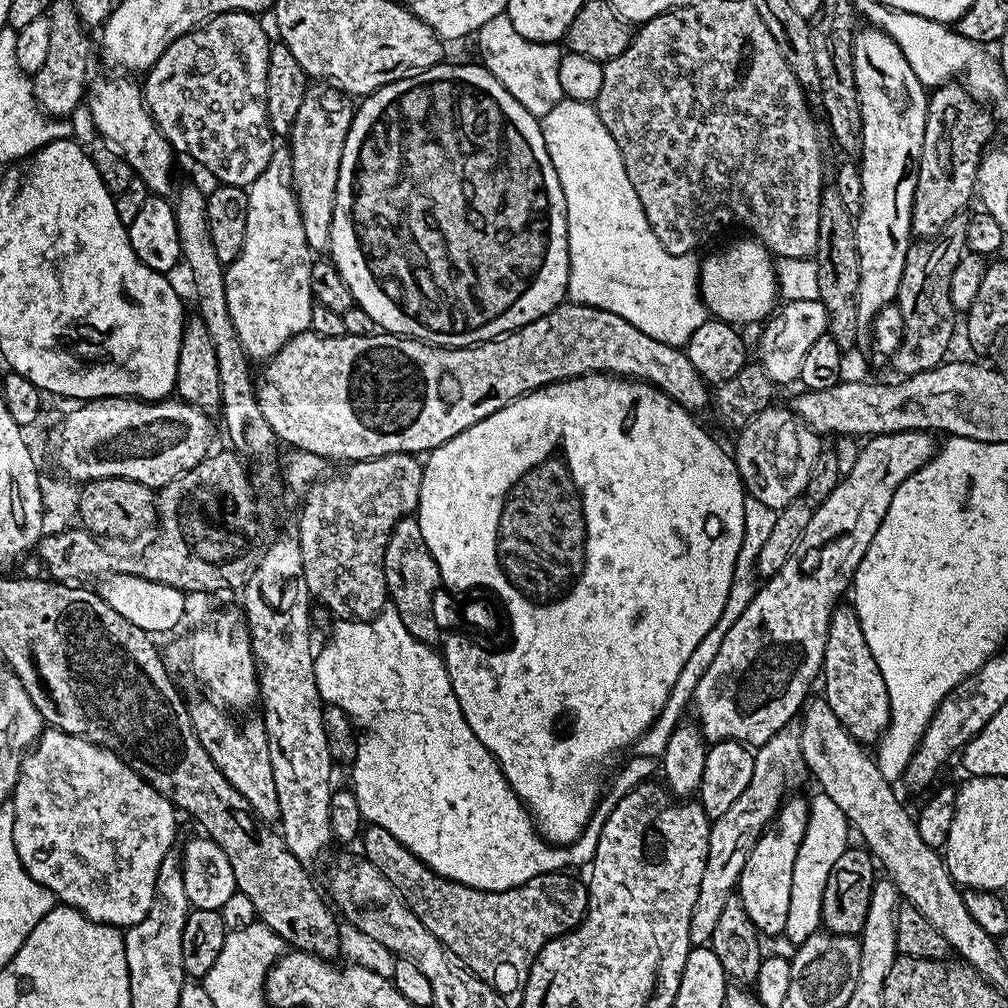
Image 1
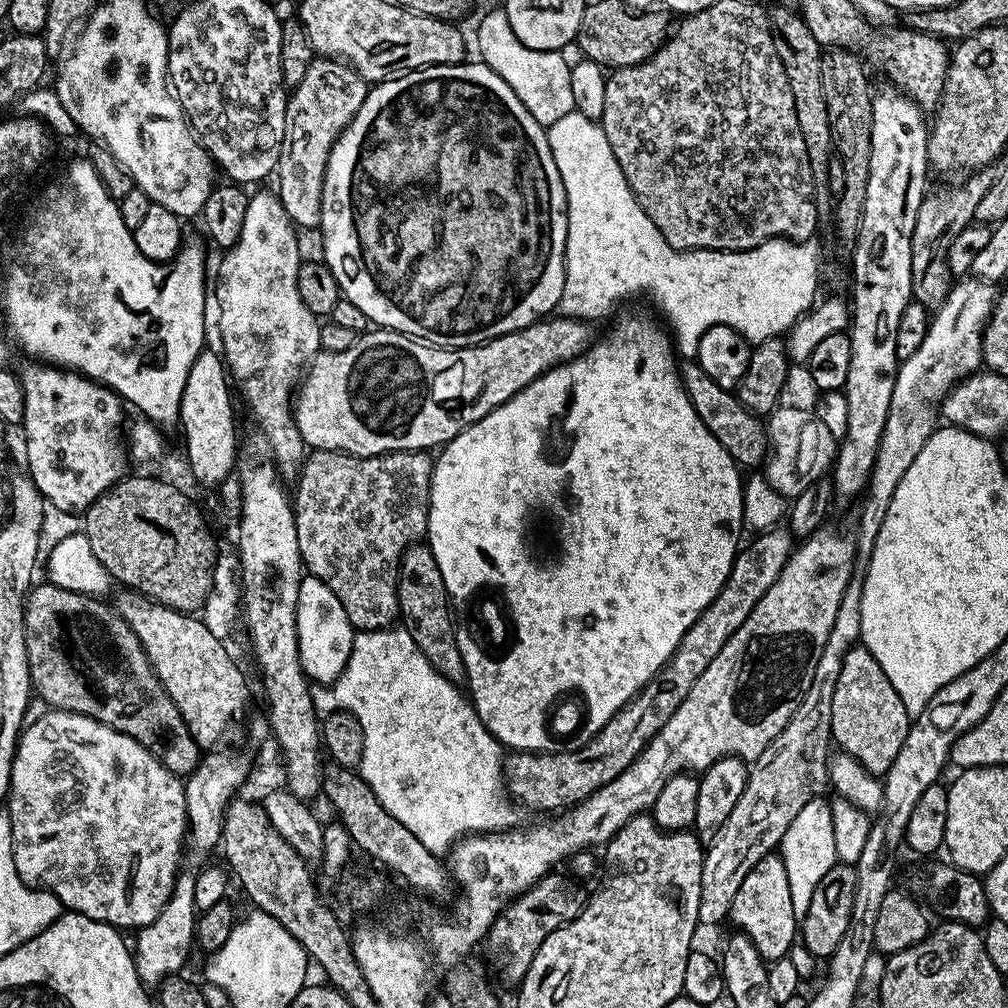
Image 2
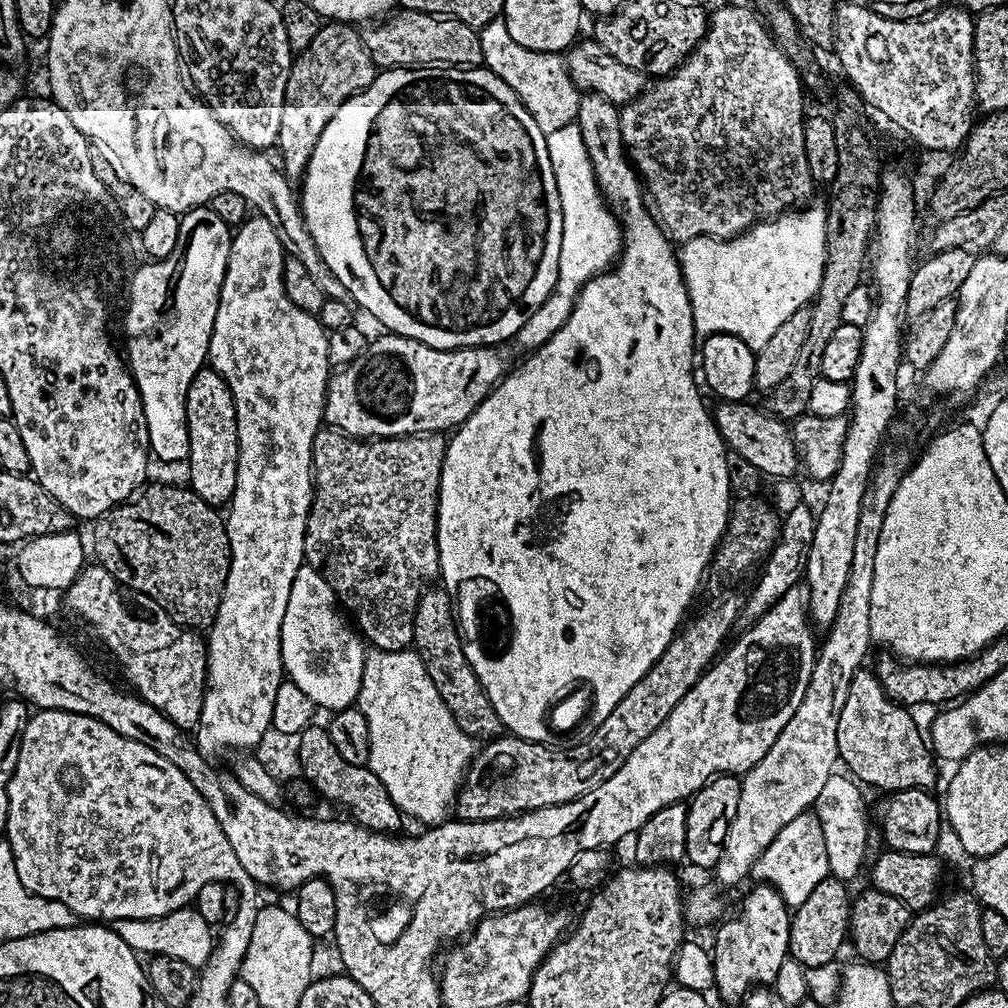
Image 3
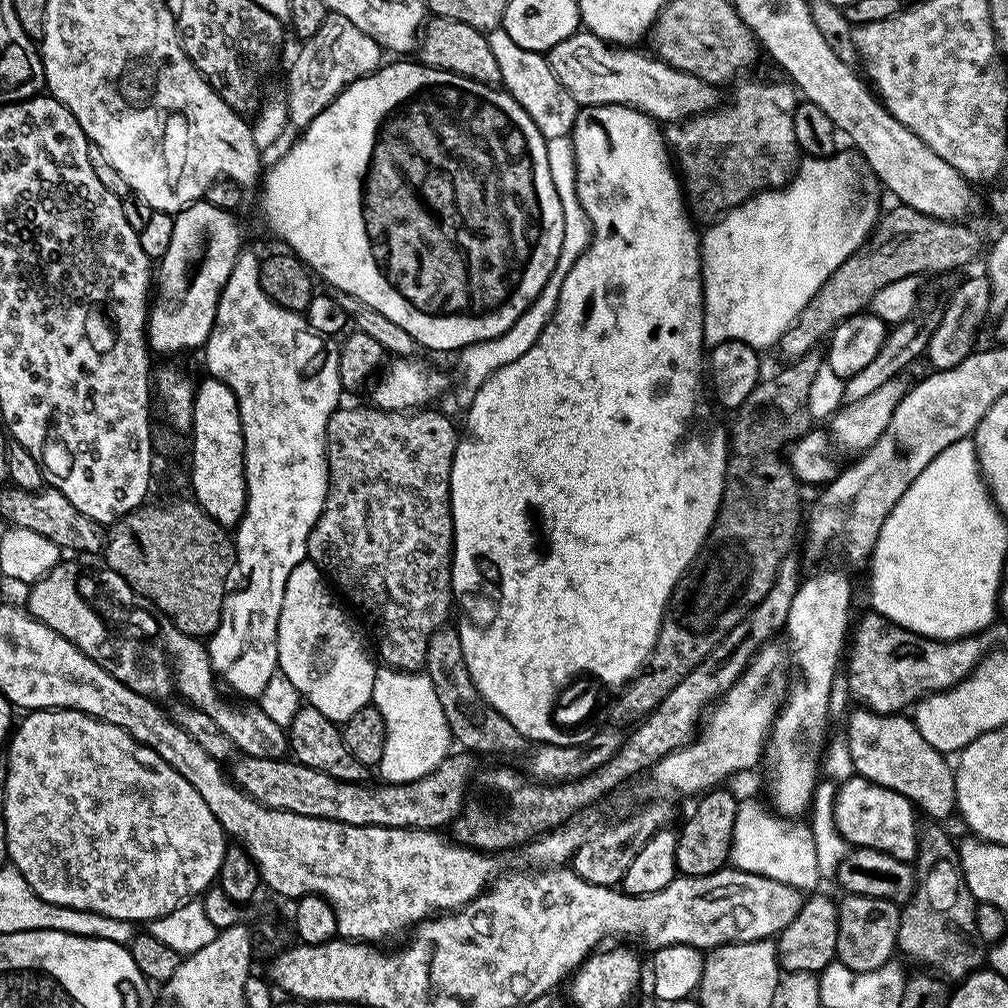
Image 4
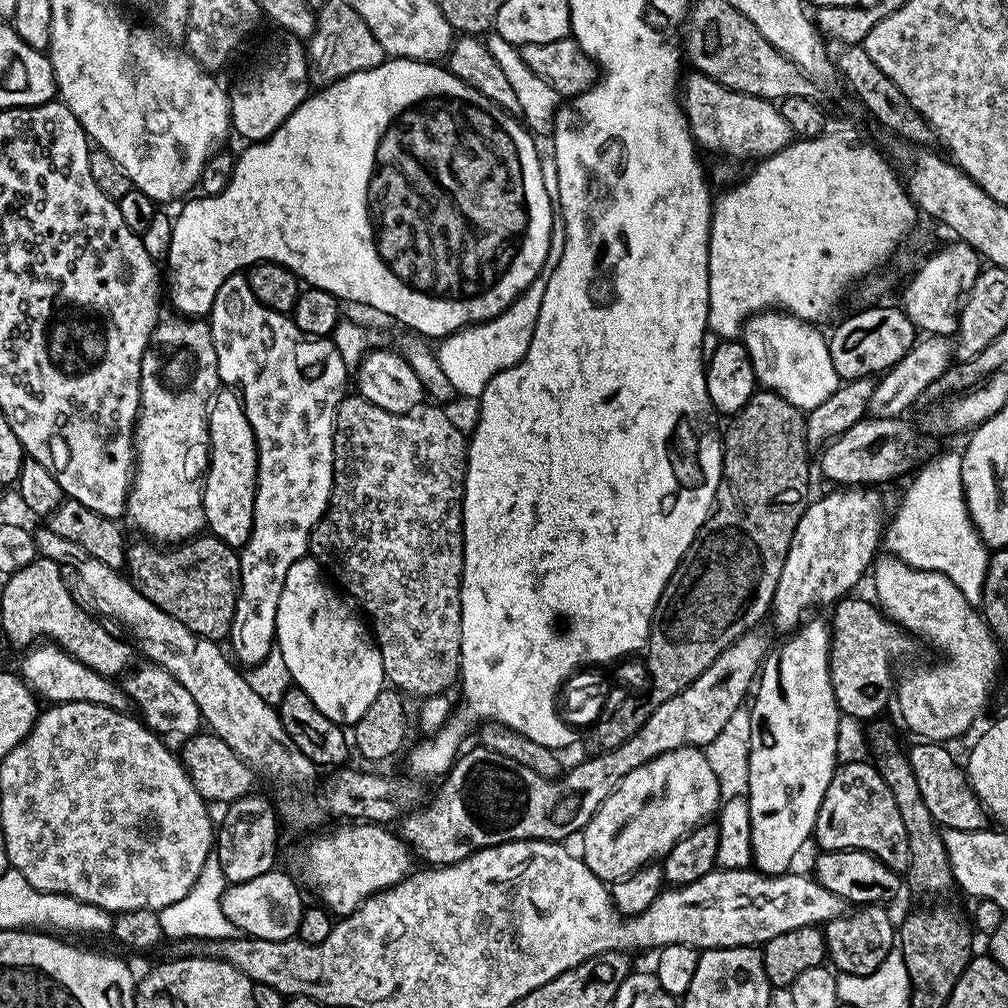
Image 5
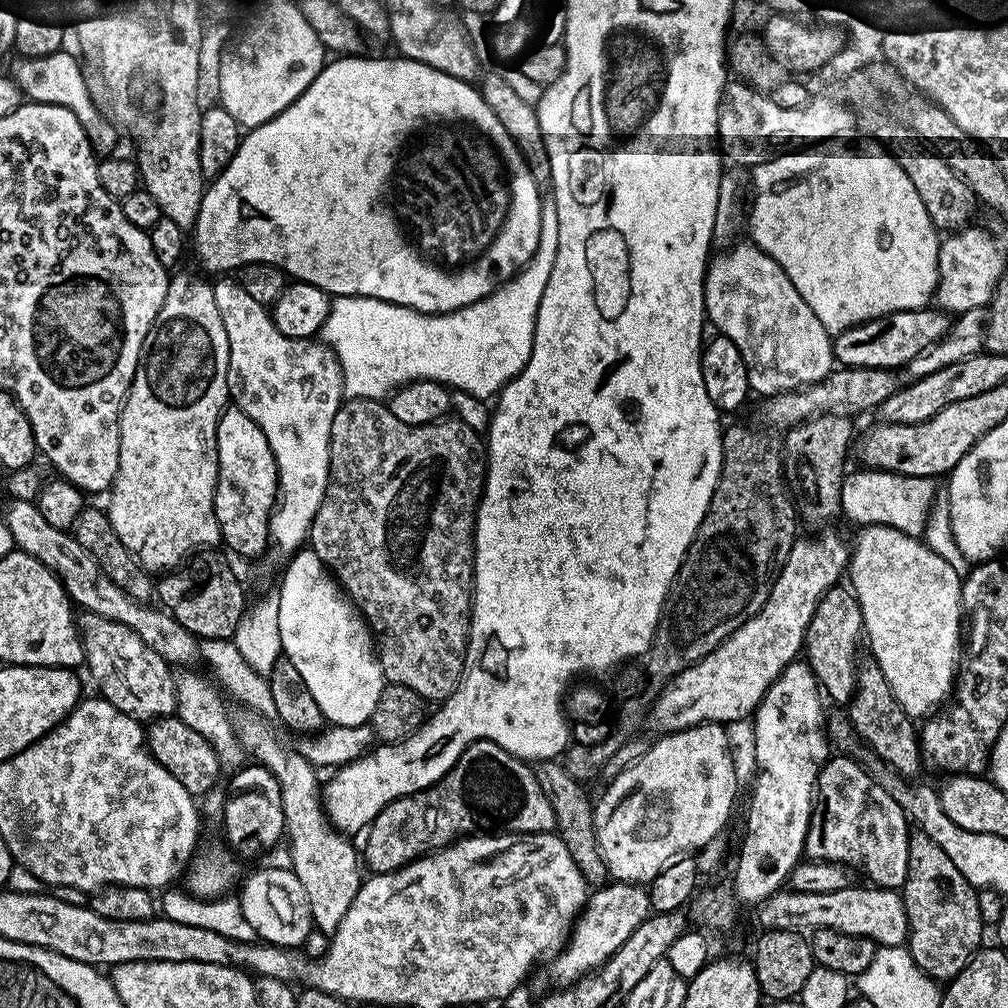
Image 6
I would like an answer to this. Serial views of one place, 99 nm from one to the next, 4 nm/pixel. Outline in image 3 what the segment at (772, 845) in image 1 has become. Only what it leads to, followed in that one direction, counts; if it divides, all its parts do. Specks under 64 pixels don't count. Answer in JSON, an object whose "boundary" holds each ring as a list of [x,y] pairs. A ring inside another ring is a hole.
{"boundary":[[[763,882],[755,887],[741,902],[736,916],[729,915],[715,929],[716,941],[710,944],[714,962],[714,992],[728,1004],[739,1005],[753,988],[775,985],[778,969],[784,960],[789,959],[790,908],[776,887]]]}

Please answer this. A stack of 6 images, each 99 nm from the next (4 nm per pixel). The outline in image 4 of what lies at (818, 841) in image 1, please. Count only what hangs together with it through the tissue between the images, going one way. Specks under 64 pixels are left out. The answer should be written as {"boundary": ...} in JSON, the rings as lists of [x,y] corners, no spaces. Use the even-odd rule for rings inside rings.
{"boundary":[[[742,798],[737,803],[729,856],[731,867],[740,872],[772,878],[794,886],[801,892],[811,891],[810,888],[819,884],[821,879],[812,828],[807,823],[796,823],[785,817],[770,814],[767,814],[761,804],[752,798],[744,800]]]}

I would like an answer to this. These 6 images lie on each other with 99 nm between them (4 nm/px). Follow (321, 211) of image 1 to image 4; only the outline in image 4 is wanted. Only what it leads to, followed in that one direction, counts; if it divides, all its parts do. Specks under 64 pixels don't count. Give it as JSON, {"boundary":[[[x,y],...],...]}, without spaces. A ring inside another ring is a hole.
{"boundary":[[[329,14],[318,34],[303,41],[299,47],[288,68],[288,96],[283,97],[288,108],[288,123],[296,130],[307,128],[318,114],[322,114],[322,110],[326,110],[326,106],[330,106],[330,102],[334,102],[334,98],[338,98],[338,94],[342,94],[342,90],[369,76],[382,64],[380,44],[370,38],[370,34],[362,34],[350,18],[335,14]]]}

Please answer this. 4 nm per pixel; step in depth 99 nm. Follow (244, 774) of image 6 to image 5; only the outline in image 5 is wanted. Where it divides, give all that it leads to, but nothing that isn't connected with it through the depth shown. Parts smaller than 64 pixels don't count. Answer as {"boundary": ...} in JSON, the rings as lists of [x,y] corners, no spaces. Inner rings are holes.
{"boundary":[[[253,794],[251,796],[243,796],[235,800],[233,804],[227,805],[223,809],[224,821],[219,821],[218,827],[214,832],[214,862],[218,866],[222,866],[222,874],[228,879],[229,884],[241,884],[242,882],[250,882],[254,878],[262,878],[262,874],[273,871],[277,867],[276,864],[276,816],[278,820],[278,812],[272,809],[272,804],[264,796],[259,796],[259,794]]]}

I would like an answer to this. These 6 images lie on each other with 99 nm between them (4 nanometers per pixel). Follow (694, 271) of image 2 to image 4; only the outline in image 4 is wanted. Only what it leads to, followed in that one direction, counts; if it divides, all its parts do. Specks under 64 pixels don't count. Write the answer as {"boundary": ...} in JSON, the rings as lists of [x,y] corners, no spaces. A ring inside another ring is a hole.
{"boundary":[[[568,136],[548,141],[546,163],[550,166],[550,178],[554,182],[554,190],[558,190],[558,202],[562,202],[562,250],[558,254],[558,262],[554,266],[550,278],[546,278],[546,286],[542,286],[538,298],[534,298],[534,302],[530,302],[526,314],[522,314],[522,318],[518,318],[518,322],[514,322],[514,326],[510,326],[510,330],[506,330],[506,334],[493,340],[478,342],[459,349],[460,376],[464,379],[465,393],[471,394],[478,391],[486,382],[486,378],[490,378],[495,372],[502,370],[502,366],[510,366],[510,362],[518,362],[518,358],[522,358],[522,354],[526,354],[526,350],[530,350],[530,346],[534,346],[534,342],[538,342],[538,334],[542,334],[546,322],[550,322],[550,318],[554,314],[558,294],[562,290],[562,282],[566,278],[566,274],[570,274],[570,266],[574,266],[574,262],[578,262],[578,258],[592,243],[592,227],[588,225],[586,214],[578,202],[576,159],[572,141]],[[844,150],[837,151],[835,156],[814,156],[799,161],[798,167],[791,180],[782,188],[770,188],[767,192],[760,192],[751,196],[746,202],[742,202],[736,208],[724,213],[719,220],[709,223],[708,229],[703,229],[700,241],[700,277],[704,280],[704,343],[711,346],[721,344],[727,340],[746,342],[751,348],[765,350],[771,346],[779,345],[782,334],[786,334],[788,327],[798,318],[802,306],[818,294],[818,290],[850,258],[857,250],[863,248],[868,237],[872,235],[872,229],[876,226],[878,211],[876,212],[876,200],[868,192],[860,189],[860,172],[856,169],[858,160],[855,155],[847,156]]]}

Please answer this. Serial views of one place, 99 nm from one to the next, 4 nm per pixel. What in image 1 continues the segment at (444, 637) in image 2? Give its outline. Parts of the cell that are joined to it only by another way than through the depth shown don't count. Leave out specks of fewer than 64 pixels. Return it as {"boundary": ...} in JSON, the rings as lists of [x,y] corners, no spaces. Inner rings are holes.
{"boundary":[[[415,515],[401,518],[389,534],[384,551],[384,573],[391,607],[396,609],[398,618],[402,618],[402,626],[424,644],[439,645],[442,631],[432,609],[432,595],[441,587],[440,571],[430,554],[430,546],[426,546],[426,538],[422,538],[422,526]]]}

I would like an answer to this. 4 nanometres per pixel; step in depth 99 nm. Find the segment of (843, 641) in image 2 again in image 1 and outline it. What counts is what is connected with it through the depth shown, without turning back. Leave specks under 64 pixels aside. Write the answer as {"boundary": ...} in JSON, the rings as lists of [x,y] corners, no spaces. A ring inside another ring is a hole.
{"boundary":[[[796,726],[784,728],[774,738],[759,745],[755,749],[754,774],[750,778],[750,786],[711,825],[708,833],[708,857],[706,870],[702,870],[702,886],[698,886],[698,902],[694,902],[694,910],[690,914],[689,940],[693,946],[704,946],[709,943],[714,934],[714,926],[718,922],[722,909],[733,899],[737,891],[742,866],[746,866],[748,852],[761,832],[767,828],[769,822],[776,817],[780,805],[789,795],[797,791],[796,788],[809,775],[806,762],[803,760],[800,729]]]}

